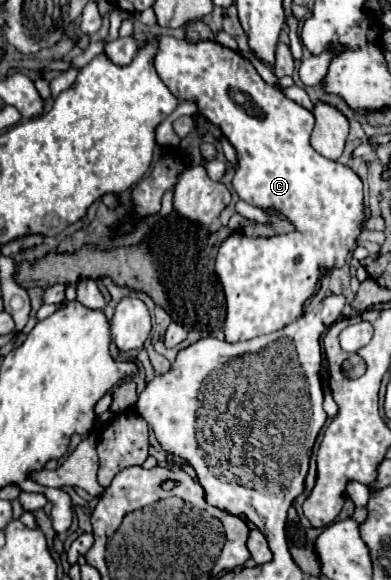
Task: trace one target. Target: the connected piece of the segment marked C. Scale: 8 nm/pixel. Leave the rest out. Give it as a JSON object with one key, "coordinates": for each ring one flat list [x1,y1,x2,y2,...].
{"coordinates":[[158,36,158,42,160,50,154,58,154,66,162,82,180,100,196,98,200,114,222,128,224,136,234,146,238,154,238,168,232,180,234,192,240,196,240,200,258,206,266,214,268,210,280,212,292,224,290,232,276,234,272,238,248,238,236,230,220,244,216,256,216,274,226,294,226,340,240,342,276,332,304,312,304,302,312,296,318,280,332,268,342,268,348,254,354,250,356,238,364,224,362,180,350,166,328,160,310,146,314,114,286,98,278,88,266,84,250,60,218,42,208,40,190,44,182,38]]}

